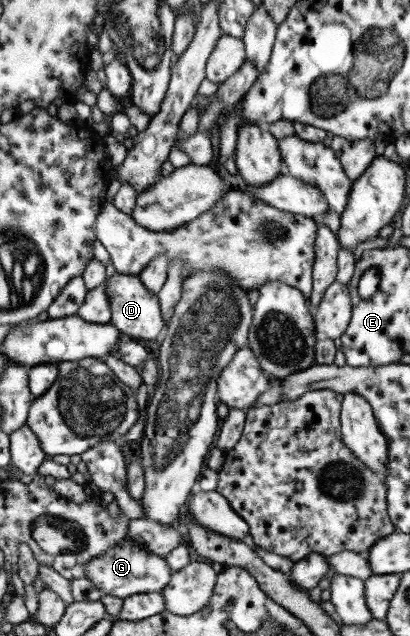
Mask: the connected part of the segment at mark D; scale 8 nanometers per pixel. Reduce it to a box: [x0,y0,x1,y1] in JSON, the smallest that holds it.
[104,272,164,341]

